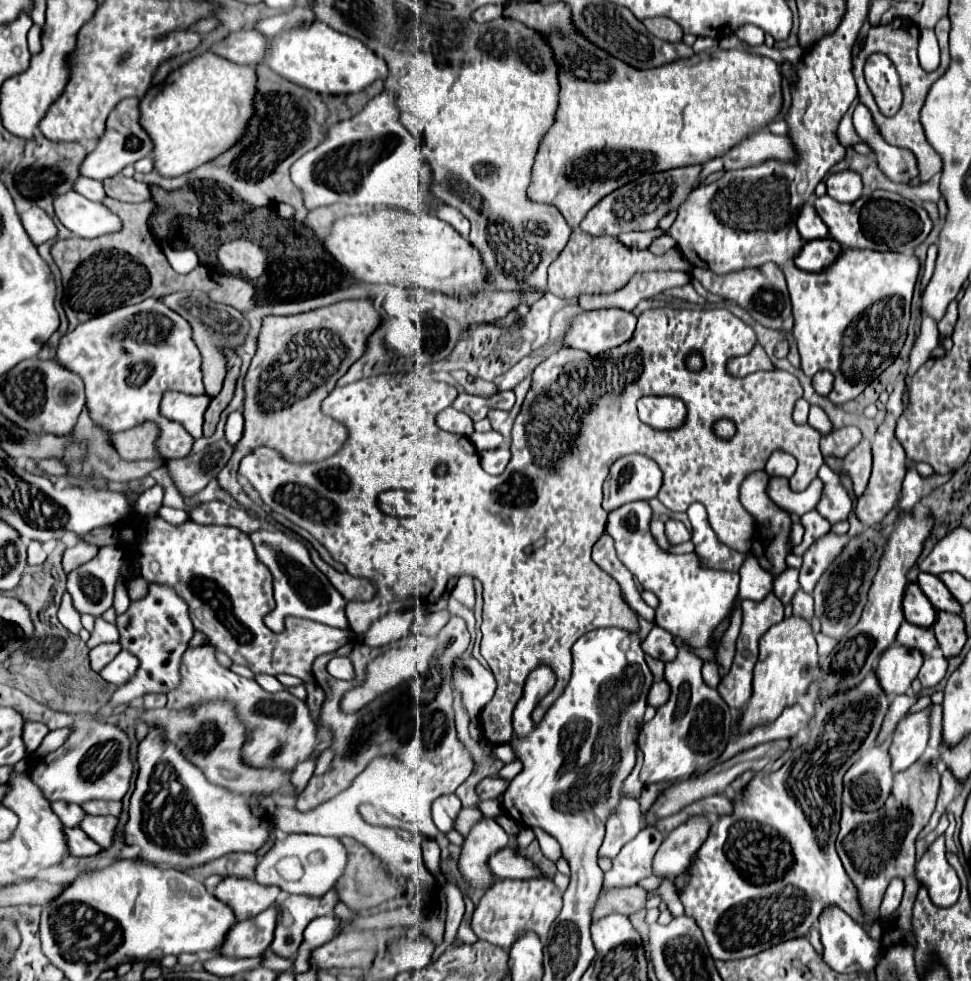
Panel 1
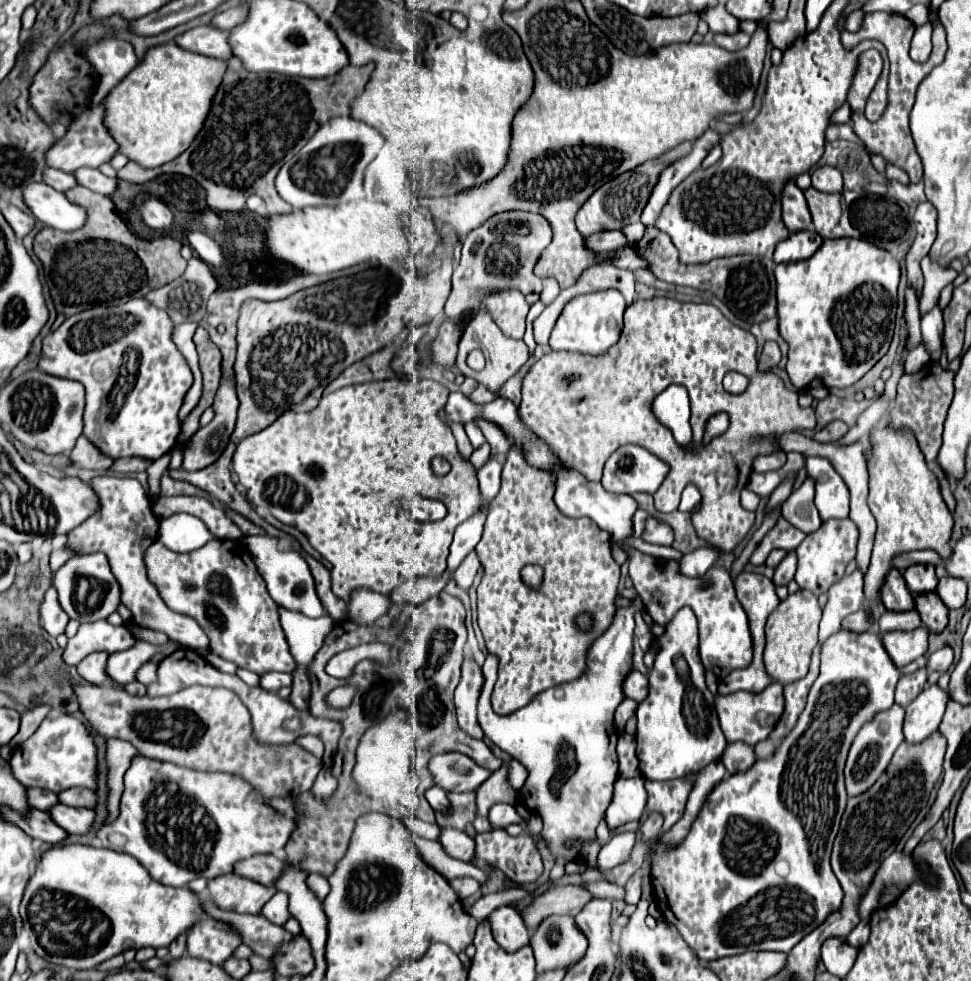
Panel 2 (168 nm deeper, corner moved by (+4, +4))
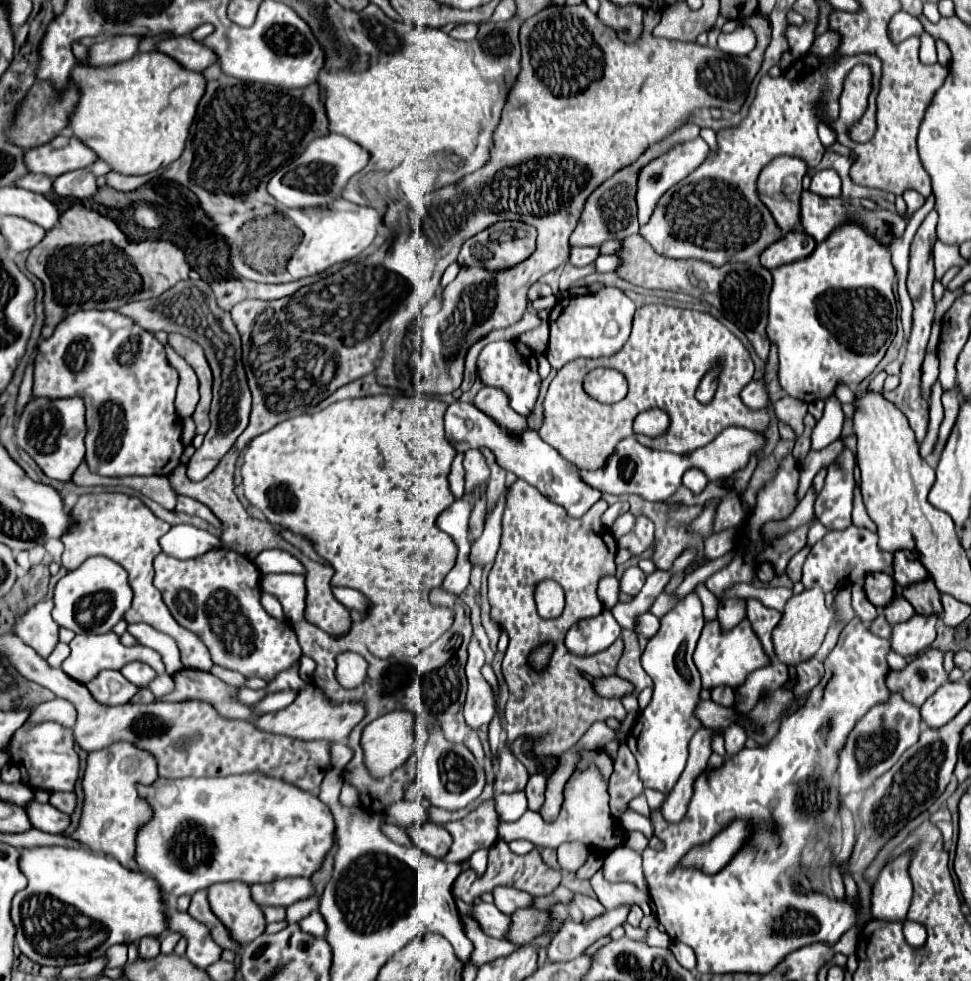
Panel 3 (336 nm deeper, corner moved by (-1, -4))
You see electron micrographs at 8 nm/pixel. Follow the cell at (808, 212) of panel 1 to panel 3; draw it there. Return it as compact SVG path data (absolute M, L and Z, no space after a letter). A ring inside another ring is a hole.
M782 155L772 159L758 175L758 197L784 233L798 223L798 195L806 169L808 165L802 159Z

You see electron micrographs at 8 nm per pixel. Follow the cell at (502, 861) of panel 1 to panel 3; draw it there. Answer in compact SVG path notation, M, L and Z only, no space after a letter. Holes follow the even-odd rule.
M424 821L424 823L404 827L404 831L408 833L408 837L414 841L418 849L422 849L432 857L444 855L450 849L450 833L436 823Z

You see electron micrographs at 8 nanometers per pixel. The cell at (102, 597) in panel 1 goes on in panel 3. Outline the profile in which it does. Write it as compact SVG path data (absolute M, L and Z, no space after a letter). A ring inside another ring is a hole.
M90 557L56 583L52 619L74 633L106 633L124 617L130 603L132 591L126 571L106 557Z

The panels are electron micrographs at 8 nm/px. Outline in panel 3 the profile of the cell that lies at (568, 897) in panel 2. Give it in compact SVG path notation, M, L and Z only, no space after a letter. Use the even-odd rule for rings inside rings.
M518 909L510 917L510 929L506 933L506 939L516 945L526 945L530 939L542 935L546 931L546 923L550 923L548 911L538 911L538 909Z

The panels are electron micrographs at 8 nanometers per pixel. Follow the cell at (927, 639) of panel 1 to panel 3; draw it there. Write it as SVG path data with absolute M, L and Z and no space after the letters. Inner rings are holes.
M896 587L892 601L884 607L884 617L888 619L890 625L896 625L896 623L902 623L902 621L910 619L910 615L914 615L914 607L902 597L900 587Z

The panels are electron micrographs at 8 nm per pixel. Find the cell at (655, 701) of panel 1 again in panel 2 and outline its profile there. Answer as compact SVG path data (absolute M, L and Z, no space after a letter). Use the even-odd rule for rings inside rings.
M633 671L629 679L625 679L625 697L641 703L649 695L649 681L639 671Z

